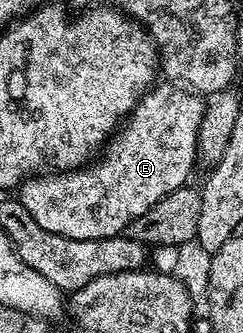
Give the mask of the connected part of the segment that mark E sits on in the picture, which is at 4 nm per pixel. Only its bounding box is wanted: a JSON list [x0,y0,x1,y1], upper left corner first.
[20,84,206,240]

